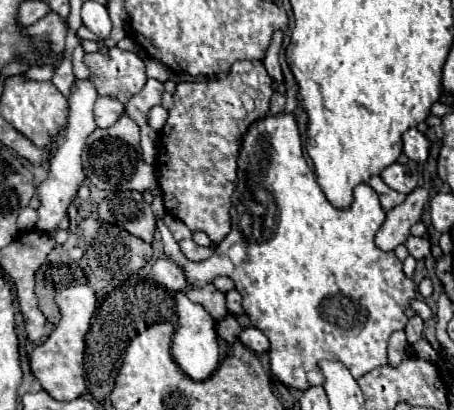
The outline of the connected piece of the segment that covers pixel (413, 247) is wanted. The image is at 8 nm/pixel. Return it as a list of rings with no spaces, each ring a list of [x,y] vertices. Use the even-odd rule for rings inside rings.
[[[410,235],[408,241],[406,241],[406,247],[408,247],[408,253],[410,253],[414,259],[424,259],[426,255],[430,255],[430,243],[428,243],[424,237],[414,237],[414,235]]]

